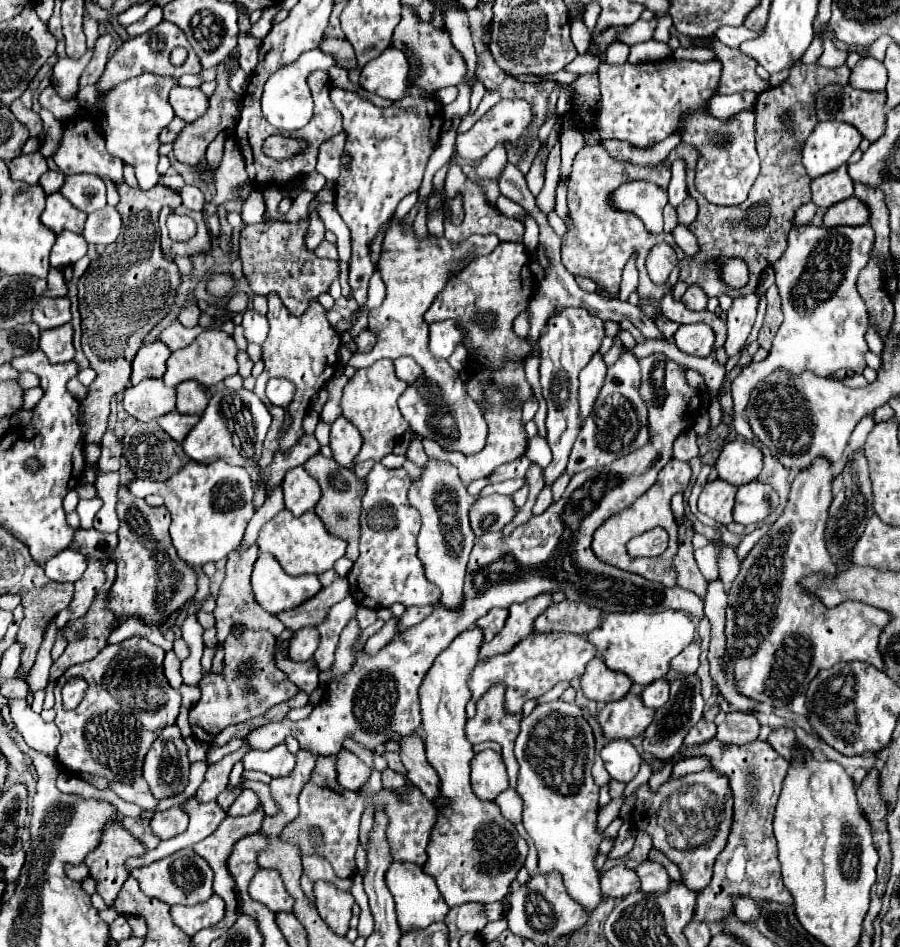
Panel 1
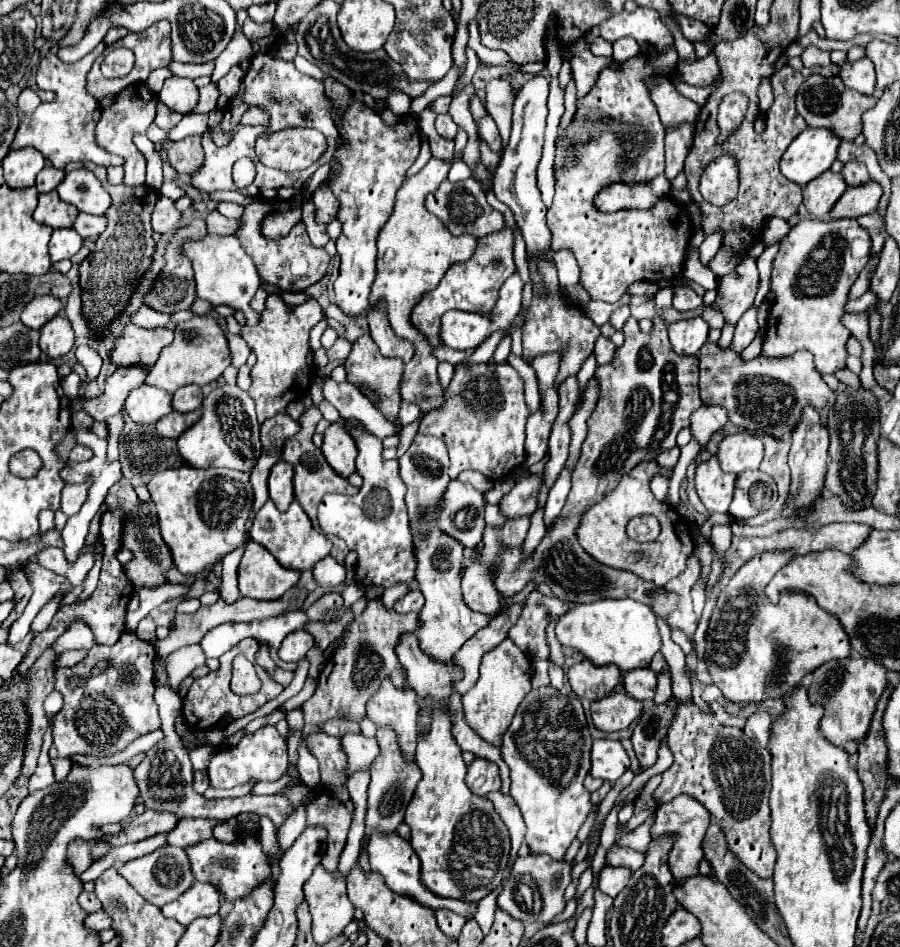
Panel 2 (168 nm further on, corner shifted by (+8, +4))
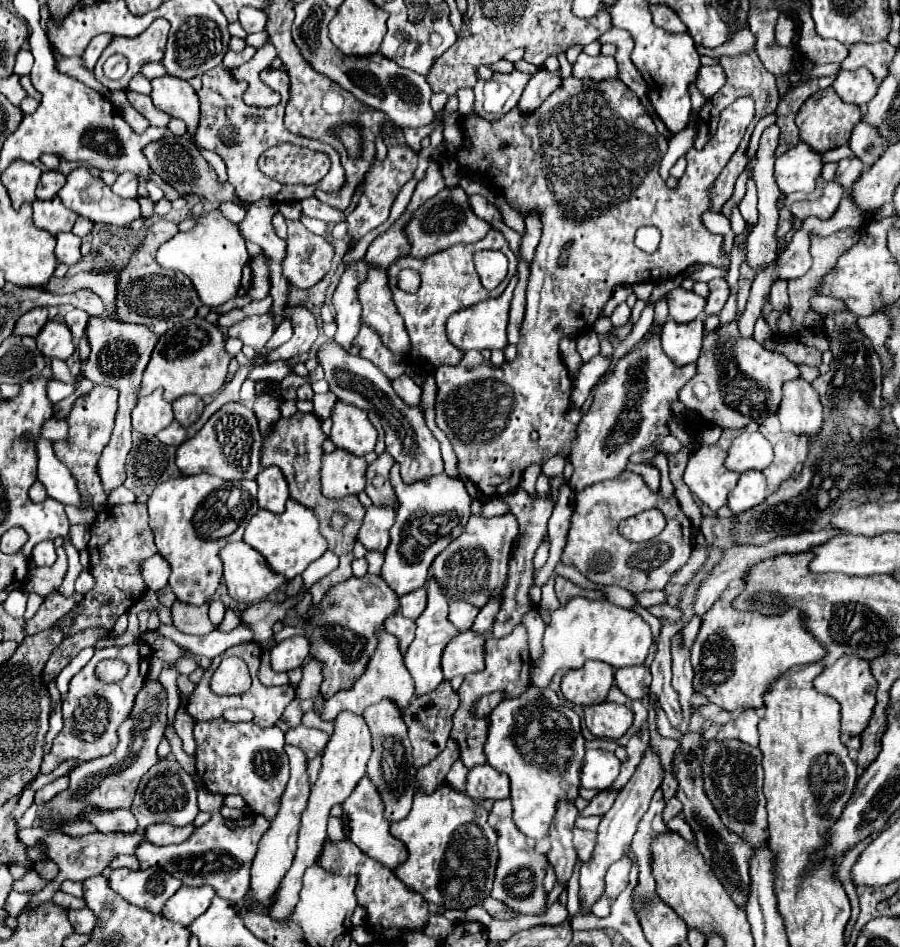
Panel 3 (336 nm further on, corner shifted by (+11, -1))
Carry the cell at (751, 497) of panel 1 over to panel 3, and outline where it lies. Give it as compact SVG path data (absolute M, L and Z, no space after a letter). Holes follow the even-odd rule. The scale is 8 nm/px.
M750 470L740 474L740 480L736 488L728 494L728 508L734 514L742 514L744 510L750 510L752 506L758 506L768 496L766 490L766 478L758 470Z

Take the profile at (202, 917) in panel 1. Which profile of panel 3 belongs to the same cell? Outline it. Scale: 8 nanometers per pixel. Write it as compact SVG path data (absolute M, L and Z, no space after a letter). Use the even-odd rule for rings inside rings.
M182 886L164 904L162 916L172 922L178 922L182 926L190 926L200 914L204 914L208 910L214 896L216 896L216 892L212 890L212 886L196 886L196 888Z

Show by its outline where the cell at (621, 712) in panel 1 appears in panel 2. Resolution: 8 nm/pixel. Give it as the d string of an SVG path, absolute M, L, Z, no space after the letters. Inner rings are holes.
M611 693L591 703L591 721L601 731L621 731L641 717L643 703L625 693Z

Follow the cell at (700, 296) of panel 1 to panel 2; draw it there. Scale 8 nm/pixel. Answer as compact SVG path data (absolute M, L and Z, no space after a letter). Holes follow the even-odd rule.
M675 287L673 291L673 307L677 311L693 311L703 303L701 295L697 295L691 287Z

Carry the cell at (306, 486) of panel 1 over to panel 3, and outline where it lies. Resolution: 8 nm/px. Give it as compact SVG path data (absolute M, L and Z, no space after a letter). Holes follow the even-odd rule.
M276 466L264 468L258 478L258 504L270 512L282 512L288 500L288 484L284 480L282 470Z

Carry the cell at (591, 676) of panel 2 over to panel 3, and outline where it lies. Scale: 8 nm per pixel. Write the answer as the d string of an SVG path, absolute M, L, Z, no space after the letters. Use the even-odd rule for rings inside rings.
M588 662L584 668L568 670L562 678L562 694L566 700L590 706L606 700L610 686L614 684L614 668L604 662Z

